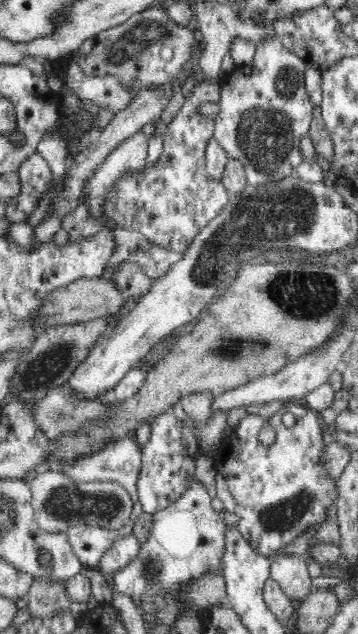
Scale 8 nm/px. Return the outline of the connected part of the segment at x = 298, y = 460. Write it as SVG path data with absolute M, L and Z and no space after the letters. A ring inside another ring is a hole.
M289 402L286 406L268 420L275 429L275 442L271 446L263 446L259 442L259 431L265 426L265 419L261 415L252 413L242 418L236 429L224 439L220 450L216 451L214 469L217 473L217 497L225 505L224 511L239 517L238 531L251 545L253 550L266 557L293 542L305 529L321 526L327 521L329 508L337 504L337 480L331 479L325 469L325 445L323 441L323 421L319 413L307 408L304 403ZM283 414L293 414L295 424L285 426Z

